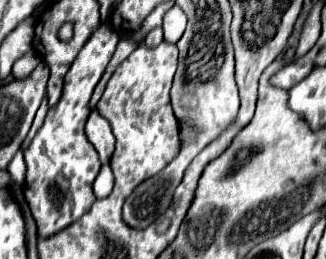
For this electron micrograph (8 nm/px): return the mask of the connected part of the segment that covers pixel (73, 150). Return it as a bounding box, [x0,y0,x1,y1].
[25,21,117,237]

